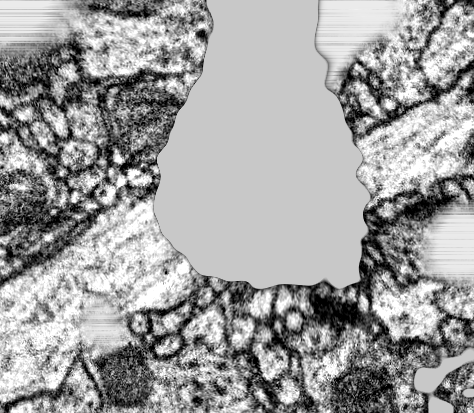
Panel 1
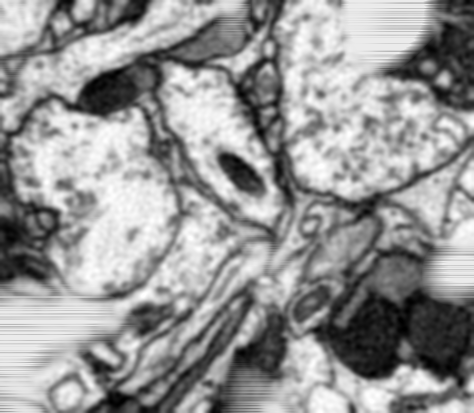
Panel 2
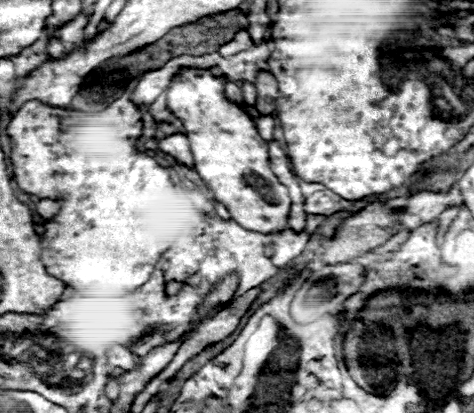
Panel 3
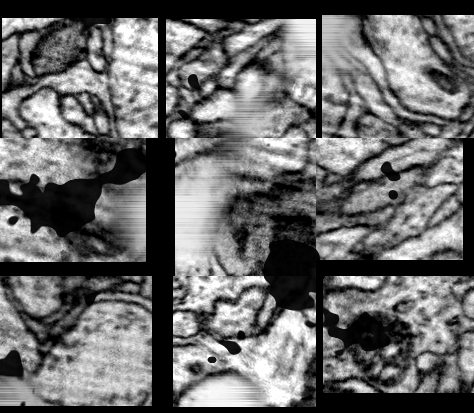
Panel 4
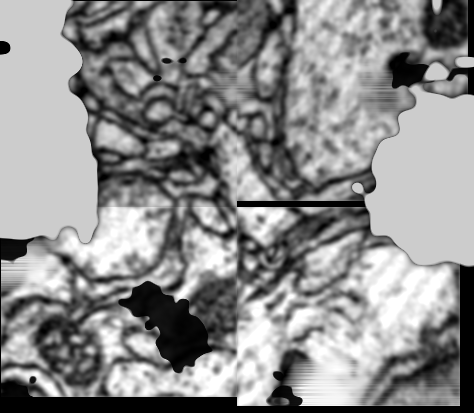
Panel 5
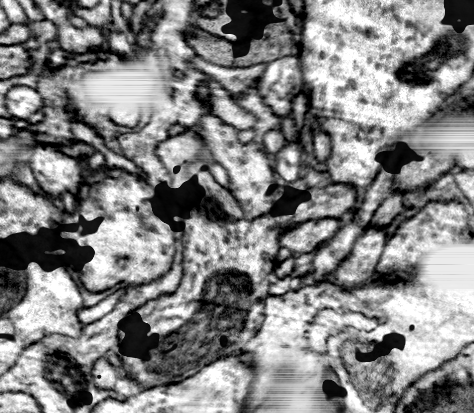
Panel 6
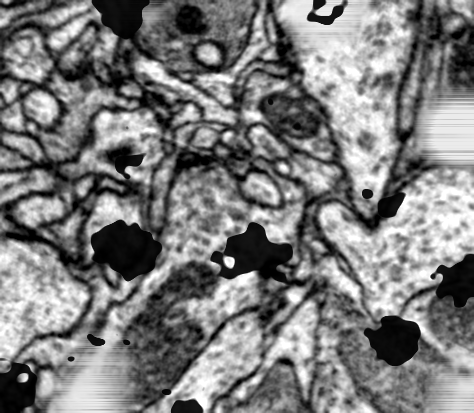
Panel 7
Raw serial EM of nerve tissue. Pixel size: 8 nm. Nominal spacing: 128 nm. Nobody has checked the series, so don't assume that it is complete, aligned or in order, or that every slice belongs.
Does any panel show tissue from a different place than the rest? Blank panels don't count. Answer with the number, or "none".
1

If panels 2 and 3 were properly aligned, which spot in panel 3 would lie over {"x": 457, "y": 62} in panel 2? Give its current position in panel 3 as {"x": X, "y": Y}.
{"x": 452, "y": 66}

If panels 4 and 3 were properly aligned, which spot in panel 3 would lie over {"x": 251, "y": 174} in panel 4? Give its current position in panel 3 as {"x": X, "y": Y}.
{"x": 396, "y": 313}

